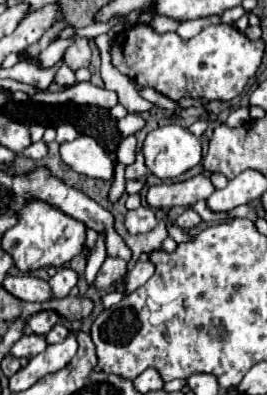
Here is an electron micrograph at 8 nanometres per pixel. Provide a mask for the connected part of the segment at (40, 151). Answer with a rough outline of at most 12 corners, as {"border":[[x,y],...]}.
{"border":[[43,141],[31,143],[25,157],[41,159],[47,155],[47,145]]}

